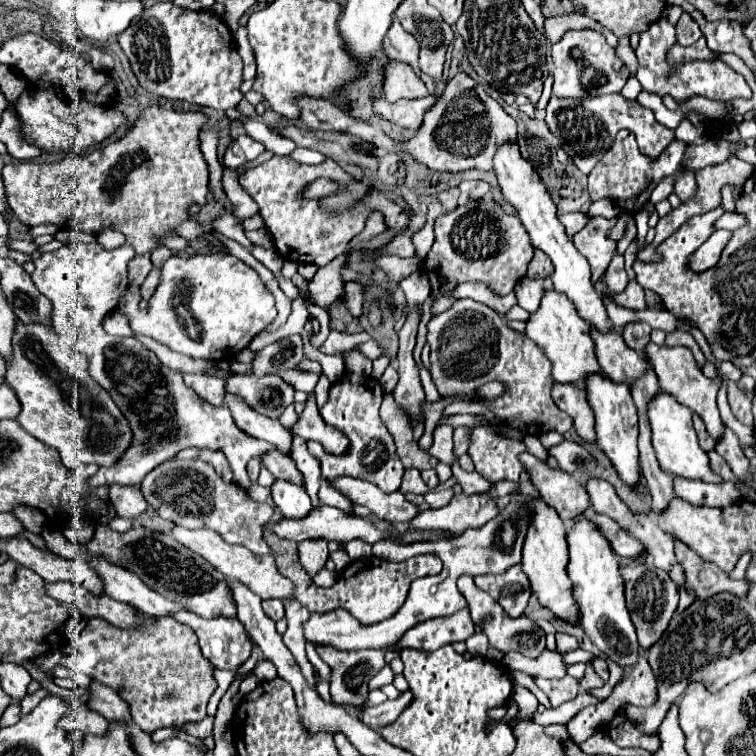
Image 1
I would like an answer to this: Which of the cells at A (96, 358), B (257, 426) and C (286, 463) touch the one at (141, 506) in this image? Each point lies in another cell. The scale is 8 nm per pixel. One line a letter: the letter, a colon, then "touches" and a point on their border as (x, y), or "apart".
A: touches (124, 485)
B: apart
C: apart

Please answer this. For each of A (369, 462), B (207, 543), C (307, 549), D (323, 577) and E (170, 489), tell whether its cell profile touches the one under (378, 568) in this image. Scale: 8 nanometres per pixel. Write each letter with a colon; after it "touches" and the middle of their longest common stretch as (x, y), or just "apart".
A: apart
B: touches (284, 576)
C: touches (301, 563)
D: touches (325, 587)
E: touches (266, 541)

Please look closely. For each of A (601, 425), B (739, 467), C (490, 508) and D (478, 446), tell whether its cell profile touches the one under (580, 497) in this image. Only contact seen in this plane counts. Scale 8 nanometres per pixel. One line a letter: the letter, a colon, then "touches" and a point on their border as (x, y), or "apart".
A: apart
B: apart
C: apart
D: touches (524, 464)

